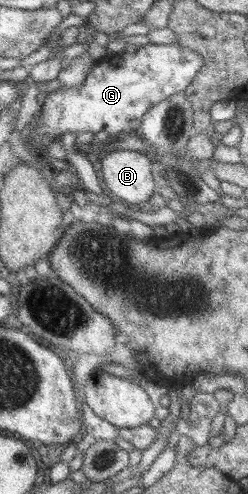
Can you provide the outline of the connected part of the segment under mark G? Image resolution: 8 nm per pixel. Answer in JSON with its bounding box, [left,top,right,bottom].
[21,42,201,171]

